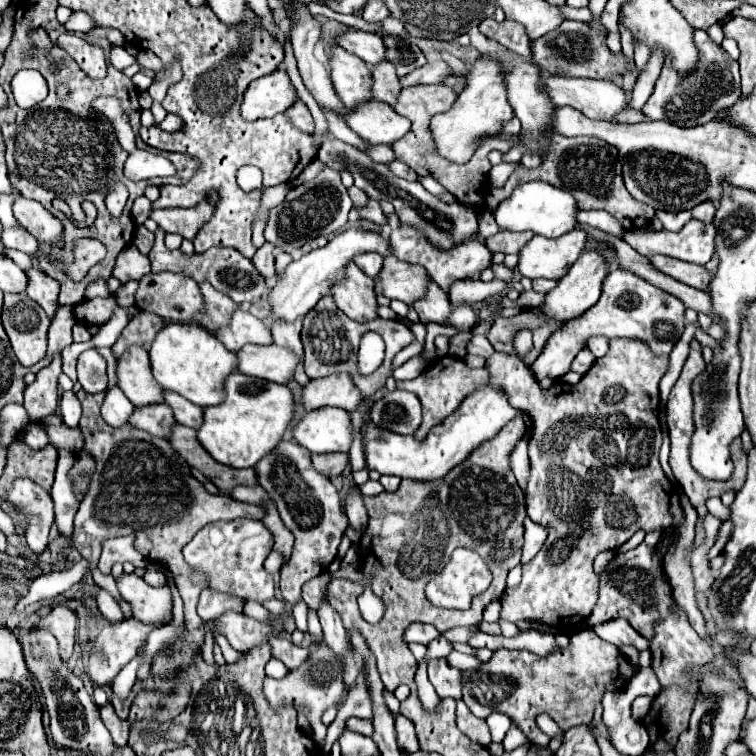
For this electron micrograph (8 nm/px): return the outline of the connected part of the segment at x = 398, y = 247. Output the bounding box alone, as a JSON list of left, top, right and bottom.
[388,214,492,284]

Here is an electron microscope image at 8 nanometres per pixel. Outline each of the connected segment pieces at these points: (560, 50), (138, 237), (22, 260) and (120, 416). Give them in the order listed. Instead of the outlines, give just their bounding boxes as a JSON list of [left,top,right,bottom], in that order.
[[532,20,626,80],[134,226,154,254],[4,248,34,270],[102,388,134,426]]

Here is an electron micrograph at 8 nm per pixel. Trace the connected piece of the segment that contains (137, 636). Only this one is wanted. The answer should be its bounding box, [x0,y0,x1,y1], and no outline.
[90,620,152,686]

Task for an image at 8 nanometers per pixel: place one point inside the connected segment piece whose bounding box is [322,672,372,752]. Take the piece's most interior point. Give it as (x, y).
(357, 703)

